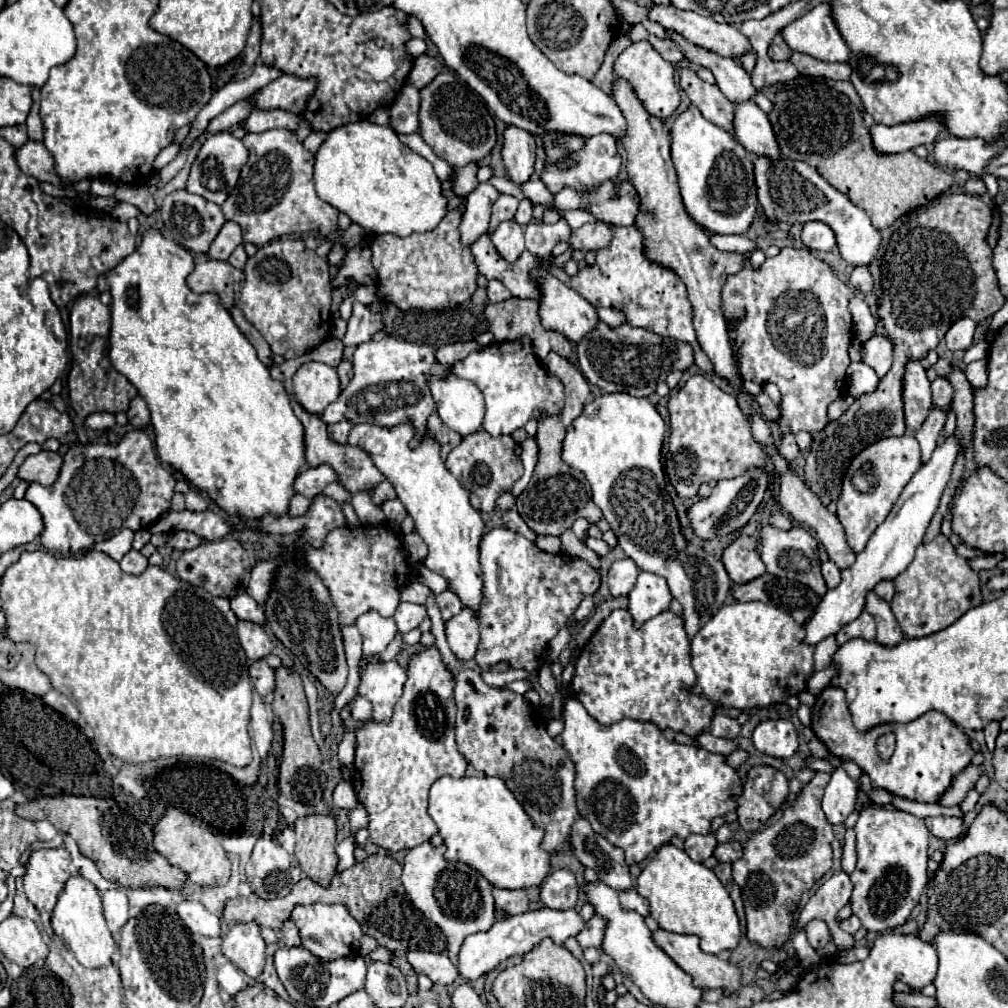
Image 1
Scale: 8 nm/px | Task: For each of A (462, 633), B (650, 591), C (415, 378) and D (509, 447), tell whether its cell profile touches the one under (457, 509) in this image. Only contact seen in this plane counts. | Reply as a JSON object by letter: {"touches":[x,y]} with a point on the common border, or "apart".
{"A":{"touches":[471,610]},"B":"apart","C":{"touches":[393,427]},"D":{"touches":[462,487]}}

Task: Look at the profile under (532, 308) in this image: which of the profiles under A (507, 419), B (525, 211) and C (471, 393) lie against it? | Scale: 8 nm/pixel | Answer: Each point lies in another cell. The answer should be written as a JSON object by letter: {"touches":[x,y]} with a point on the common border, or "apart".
{"A":{"touches":[520,338]},"B":"apart","C":"apart"}

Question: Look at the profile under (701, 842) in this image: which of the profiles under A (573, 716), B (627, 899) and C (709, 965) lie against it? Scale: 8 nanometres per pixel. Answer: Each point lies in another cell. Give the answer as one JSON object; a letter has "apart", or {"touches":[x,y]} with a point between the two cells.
{"A":{"touches":[696,833]},"B":"apart","C":"apart"}

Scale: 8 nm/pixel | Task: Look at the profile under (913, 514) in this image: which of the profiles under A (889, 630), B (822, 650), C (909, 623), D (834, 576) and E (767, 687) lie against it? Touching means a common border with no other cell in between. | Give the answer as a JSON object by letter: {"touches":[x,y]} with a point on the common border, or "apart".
{"A":{"touches":[865,595]},"B":{"touches":[823,639]},"C":{"touches":[909,563]},"D":{"touches":[839,583]},"E":{"touches":[804,638]}}

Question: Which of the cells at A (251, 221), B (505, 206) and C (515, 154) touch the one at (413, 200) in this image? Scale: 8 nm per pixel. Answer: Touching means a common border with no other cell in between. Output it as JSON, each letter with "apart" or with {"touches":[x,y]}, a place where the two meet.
{"A":{"touches":[315,189]},"B":"apart","C":"apart"}

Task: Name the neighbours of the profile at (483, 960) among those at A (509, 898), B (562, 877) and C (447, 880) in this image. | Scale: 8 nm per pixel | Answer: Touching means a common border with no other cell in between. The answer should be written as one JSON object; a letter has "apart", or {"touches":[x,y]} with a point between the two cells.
{"A":{"touches":[518,913]},"B":{"touches":[557,909]},"C":{"touches":[476,932]}}

